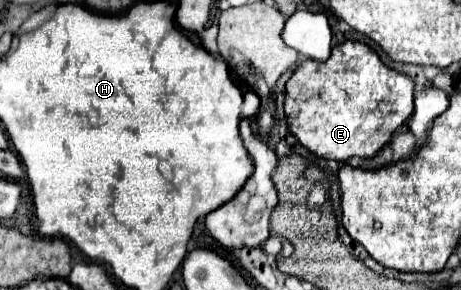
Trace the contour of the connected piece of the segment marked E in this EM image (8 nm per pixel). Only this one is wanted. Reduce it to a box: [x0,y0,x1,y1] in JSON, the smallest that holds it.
[285,41,413,161]

